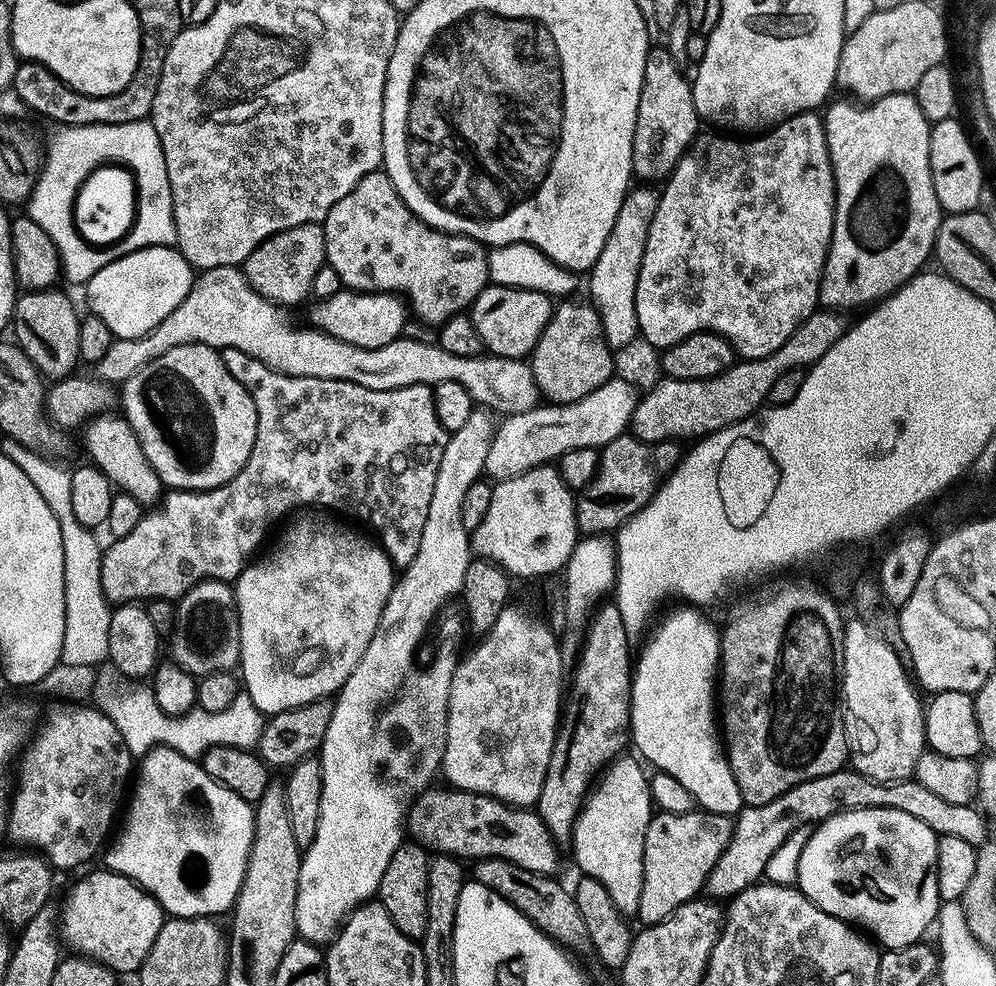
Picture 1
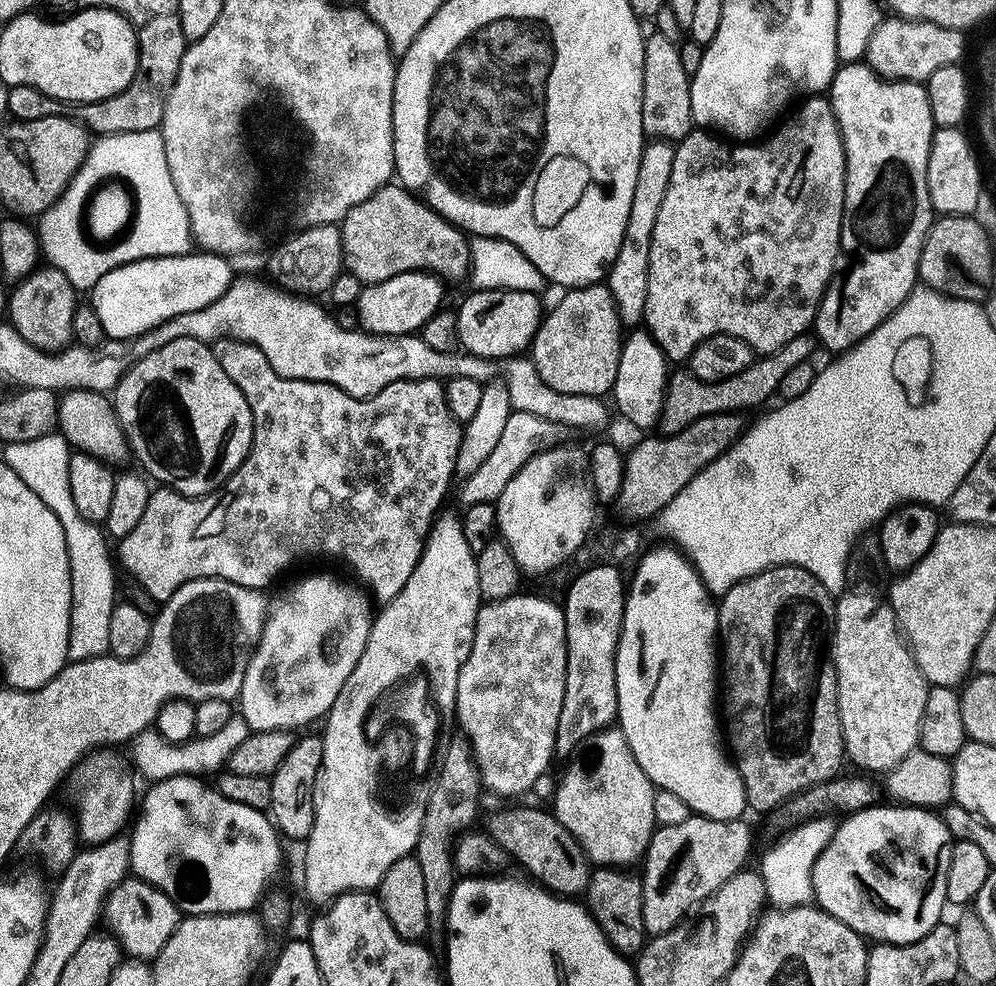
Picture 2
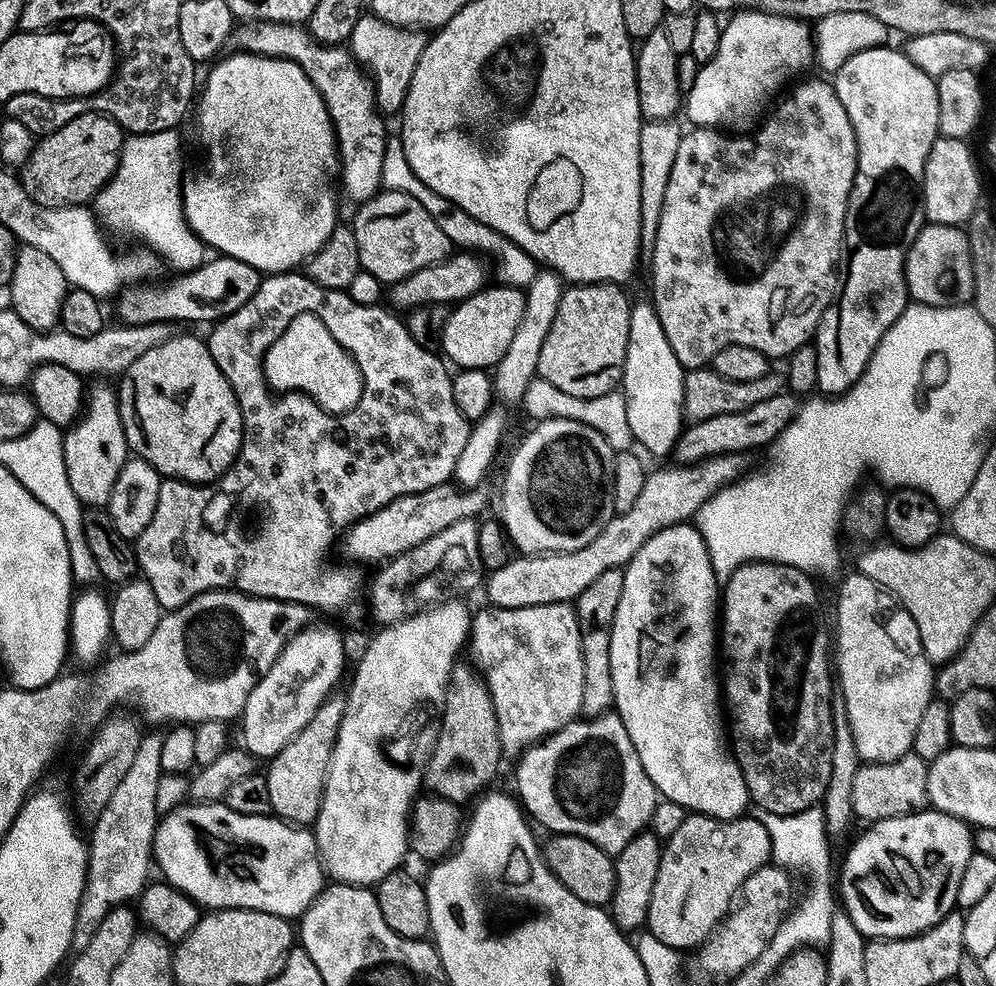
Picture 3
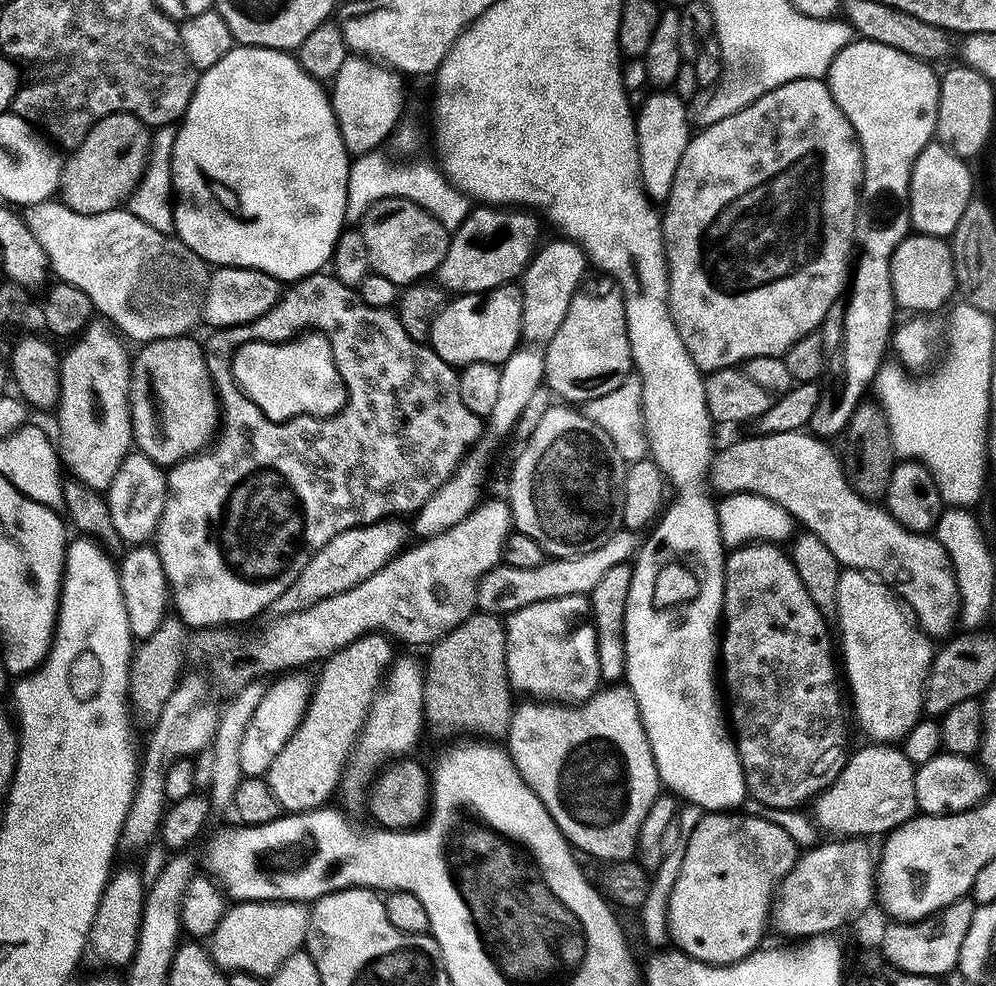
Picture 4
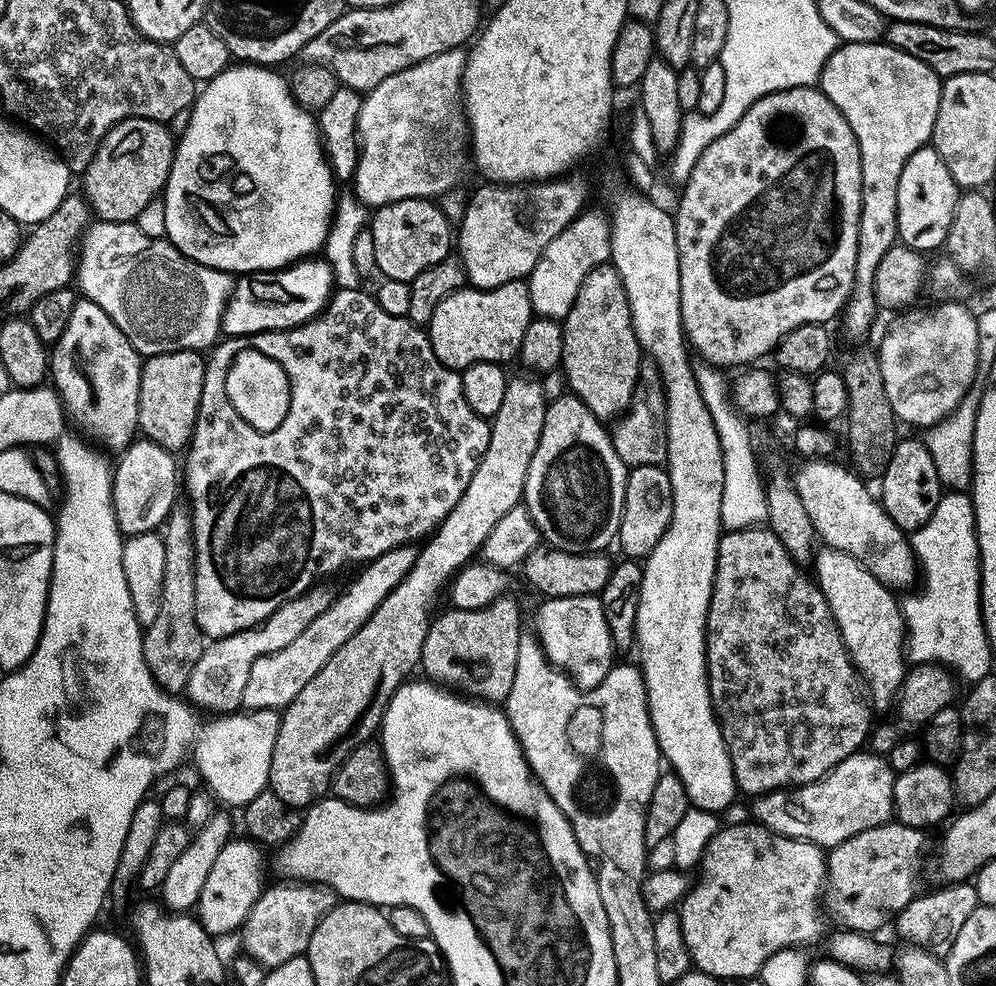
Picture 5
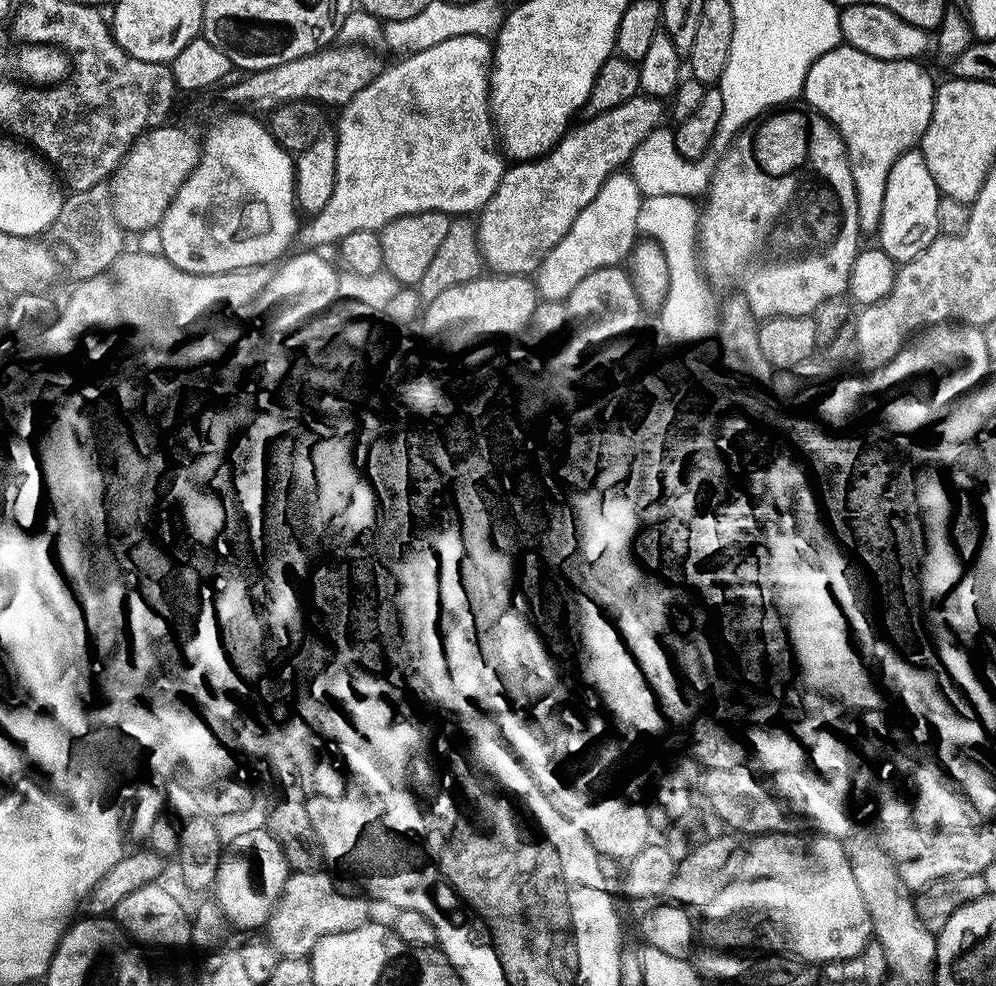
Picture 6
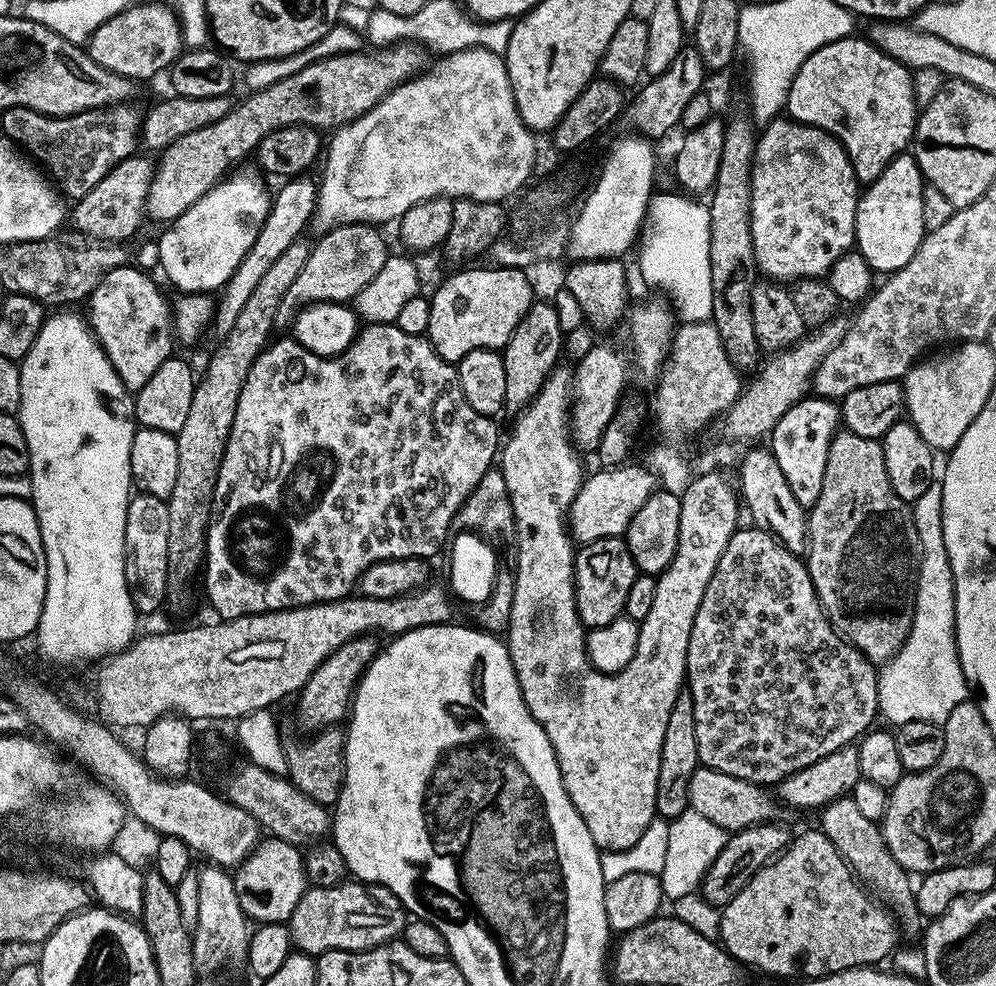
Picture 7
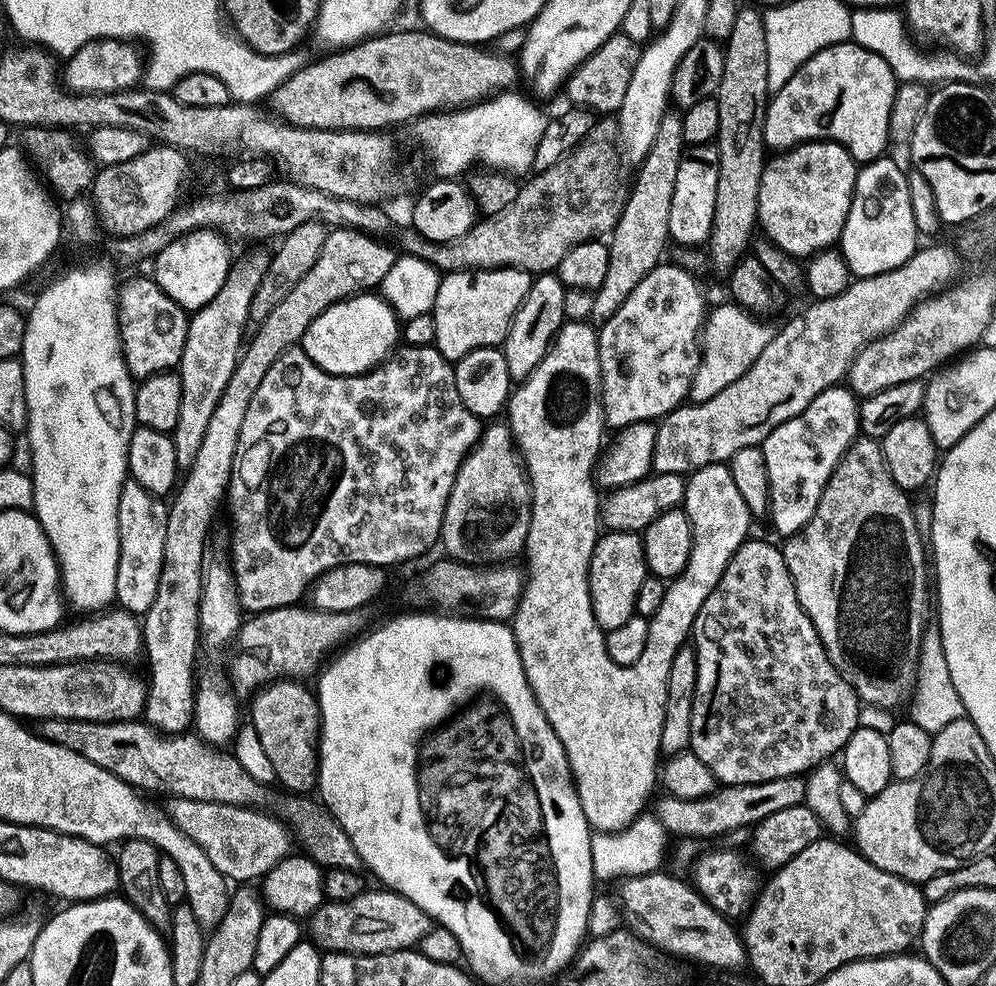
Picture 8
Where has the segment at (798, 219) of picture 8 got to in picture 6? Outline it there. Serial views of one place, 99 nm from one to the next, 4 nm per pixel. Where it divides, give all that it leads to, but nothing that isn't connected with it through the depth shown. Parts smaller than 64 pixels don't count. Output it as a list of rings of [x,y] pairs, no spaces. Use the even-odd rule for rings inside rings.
[[[781,106],[769,111],[758,120],[753,120],[739,136],[733,140],[723,159],[720,160],[712,181],[708,184],[706,199],[700,212],[700,234],[698,237],[698,255],[700,267],[709,285],[720,288],[737,288],[739,295],[750,306],[757,318],[770,316],[812,316],[824,302],[843,297],[848,290],[850,270],[854,266],[856,253],[861,251],[862,233],[858,226],[858,198],[854,190],[854,178],[850,174],[848,151],[844,139],[836,132],[836,127],[822,114],[807,106]]]

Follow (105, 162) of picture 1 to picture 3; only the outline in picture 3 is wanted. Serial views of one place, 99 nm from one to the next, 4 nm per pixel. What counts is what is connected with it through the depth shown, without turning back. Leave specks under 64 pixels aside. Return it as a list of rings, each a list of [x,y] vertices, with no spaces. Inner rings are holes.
[[[173,130],[145,136],[129,135],[120,151],[116,172],[96,196],[94,215],[109,233],[121,232],[124,236],[145,240],[148,243],[145,245],[151,251],[167,263],[169,260],[176,267],[175,271],[183,274],[201,268],[206,263],[206,245],[192,233],[184,217],[178,133]]]

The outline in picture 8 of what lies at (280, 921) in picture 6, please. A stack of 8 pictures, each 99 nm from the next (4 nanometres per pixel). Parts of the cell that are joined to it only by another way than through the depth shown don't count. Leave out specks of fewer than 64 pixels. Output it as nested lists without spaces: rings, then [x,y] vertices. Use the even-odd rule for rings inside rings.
[[[391,890],[358,893],[352,900],[328,900],[310,917],[315,943],[333,952],[353,952],[355,956],[373,956],[383,952],[402,952],[419,945],[421,938],[434,926],[410,898]]]

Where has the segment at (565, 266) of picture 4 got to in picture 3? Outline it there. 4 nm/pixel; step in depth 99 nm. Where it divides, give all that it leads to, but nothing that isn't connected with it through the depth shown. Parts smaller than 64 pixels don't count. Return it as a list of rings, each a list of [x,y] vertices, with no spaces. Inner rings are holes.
[[[551,270],[537,271],[534,282],[528,284],[524,292],[522,322],[518,322],[518,330],[514,330],[514,338],[504,357],[496,363],[491,377],[495,395],[499,399],[501,396],[504,400],[523,401],[530,382],[537,379],[538,354],[542,354],[542,342],[546,342],[546,334],[550,334],[550,326],[554,322],[554,314],[564,289],[561,276]]]

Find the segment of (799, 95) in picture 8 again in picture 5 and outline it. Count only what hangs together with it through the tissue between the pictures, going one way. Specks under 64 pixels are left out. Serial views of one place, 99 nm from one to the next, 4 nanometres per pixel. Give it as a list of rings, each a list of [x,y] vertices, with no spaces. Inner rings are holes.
[[[887,42],[870,44],[841,43],[831,58],[826,62],[818,81],[821,92],[838,106],[838,110],[850,122],[850,130],[854,130],[854,138],[860,151],[862,166],[862,210],[860,211],[860,229],[858,230],[858,258],[854,270],[854,286],[852,294],[844,305],[842,321],[844,332],[853,336],[854,341],[863,341],[864,335],[872,328],[876,320],[878,305],[874,294],[874,274],[878,274],[878,262],[882,262],[886,250],[890,250],[898,242],[896,234],[898,224],[898,178],[902,178],[902,166],[919,148],[925,147],[932,139],[934,122],[938,118],[938,102],[942,77],[934,74],[926,62],[918,62],[918,58],[898,50]]]

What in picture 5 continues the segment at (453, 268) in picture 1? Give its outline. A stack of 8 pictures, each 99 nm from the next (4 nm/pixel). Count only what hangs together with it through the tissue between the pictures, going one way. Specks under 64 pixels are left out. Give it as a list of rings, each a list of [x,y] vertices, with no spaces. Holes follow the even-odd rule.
[[[412,197],[406,198],[404,201],[394,201],[377,207],[370,216],[370,231],[374,238],[376,272],[386,280],[411,282],[414,278],[418,278],[418,274],[422,274],[422,270],[445,260],[454,248],[453,225],[450,223],[443,207],[435,199]]]

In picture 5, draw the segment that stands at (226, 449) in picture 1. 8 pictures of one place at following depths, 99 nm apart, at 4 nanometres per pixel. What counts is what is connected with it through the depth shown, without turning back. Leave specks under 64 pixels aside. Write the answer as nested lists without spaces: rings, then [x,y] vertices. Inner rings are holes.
[[[178,350],[149,356],[143,361],[140,383],[139,431],[158,446],[176,454],[187,449],[202,398],[205,357],[196,350]]]

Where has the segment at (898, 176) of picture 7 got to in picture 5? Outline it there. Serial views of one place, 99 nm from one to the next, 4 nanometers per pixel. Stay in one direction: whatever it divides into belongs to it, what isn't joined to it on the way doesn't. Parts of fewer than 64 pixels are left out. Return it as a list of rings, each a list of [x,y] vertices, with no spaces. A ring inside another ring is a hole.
[[[925,146],[910,154],[906,166],[902,166],[902,178],[898,178],[896,234],[899,243],[921,254],[929,254],[935,248],[943,249],[961,195],[960,185],[954,182],[946,162],[942,162],[935,148]]]

